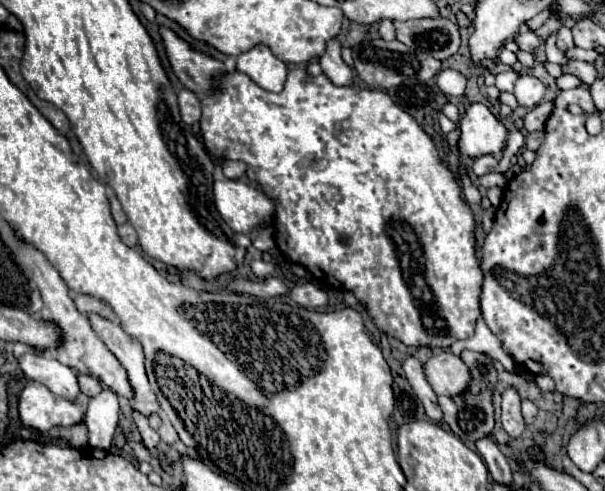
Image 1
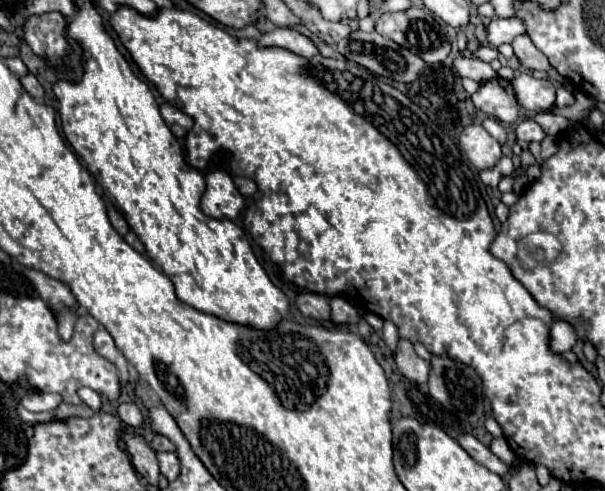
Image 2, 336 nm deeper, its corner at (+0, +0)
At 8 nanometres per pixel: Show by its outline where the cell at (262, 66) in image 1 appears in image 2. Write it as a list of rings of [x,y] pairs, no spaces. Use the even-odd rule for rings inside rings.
[[[275,28],[275,30],[267,32],[267,34],[263,34],[259,44],[261,46],[279,46],[279,48],[291,50],[291,52],[303,56],[303,58],[311,58],[311,56],[319,54],[313,40],[307,38],[305,34],[301,34],[295,28]]]

